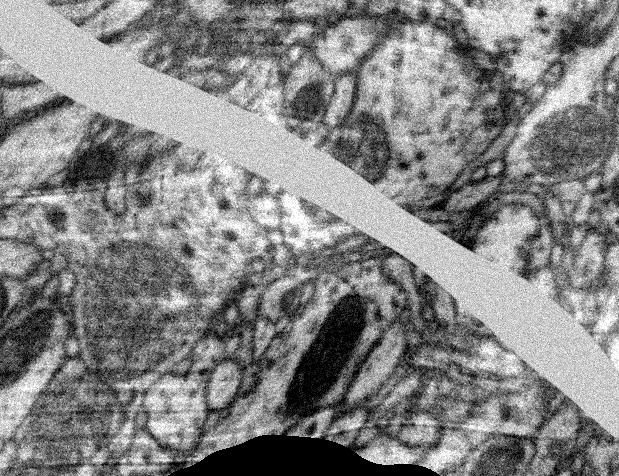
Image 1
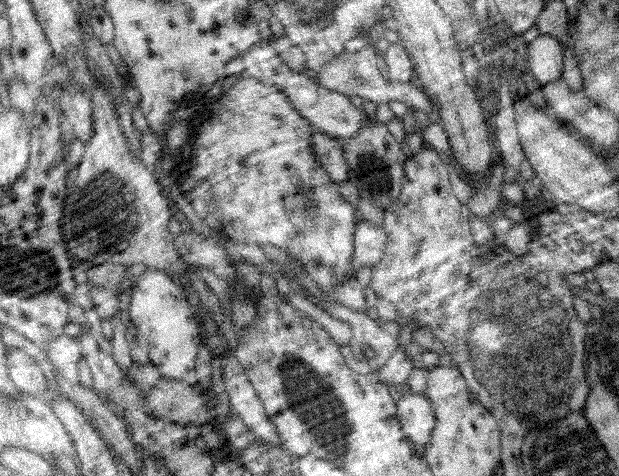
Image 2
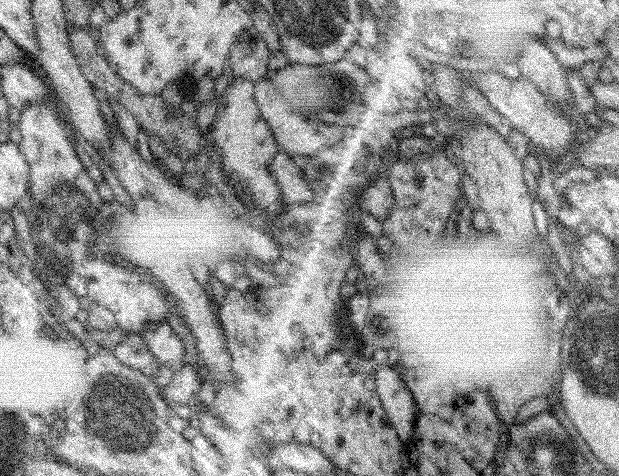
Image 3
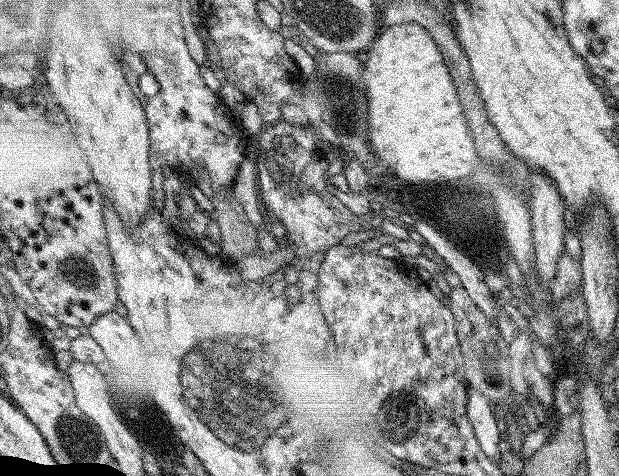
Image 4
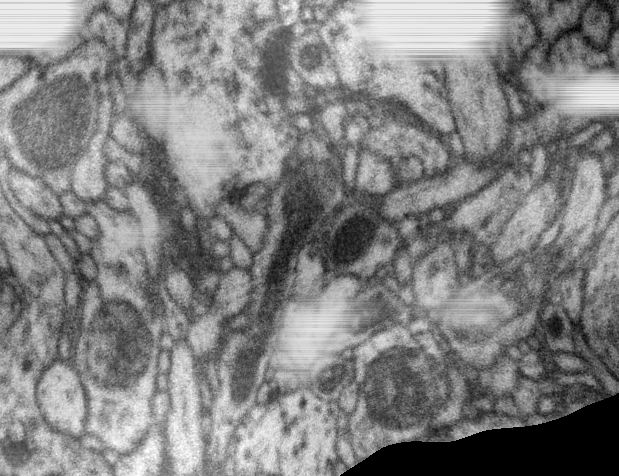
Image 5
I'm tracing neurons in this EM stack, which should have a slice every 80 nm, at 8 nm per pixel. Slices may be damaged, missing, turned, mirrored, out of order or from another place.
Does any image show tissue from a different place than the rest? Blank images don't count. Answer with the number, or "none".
4

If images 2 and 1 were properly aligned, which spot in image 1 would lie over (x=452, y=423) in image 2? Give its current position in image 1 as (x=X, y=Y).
(x=191, y=388)

